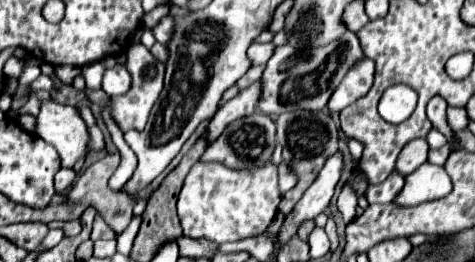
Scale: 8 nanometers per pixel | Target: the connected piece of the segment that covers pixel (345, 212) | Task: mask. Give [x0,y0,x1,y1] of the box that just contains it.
[338,184,358,224]

